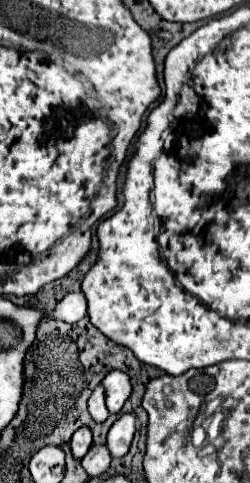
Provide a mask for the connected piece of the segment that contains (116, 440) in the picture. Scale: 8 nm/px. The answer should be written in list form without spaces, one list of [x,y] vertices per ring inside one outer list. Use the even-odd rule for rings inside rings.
[[[123,414],[107,434],[107,448],[113,458],[121,458],[129,452],[135,436],[135,414]]]

